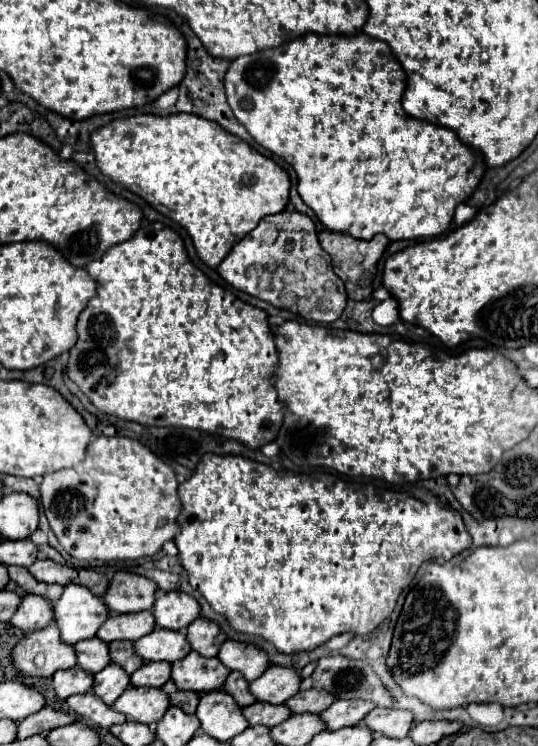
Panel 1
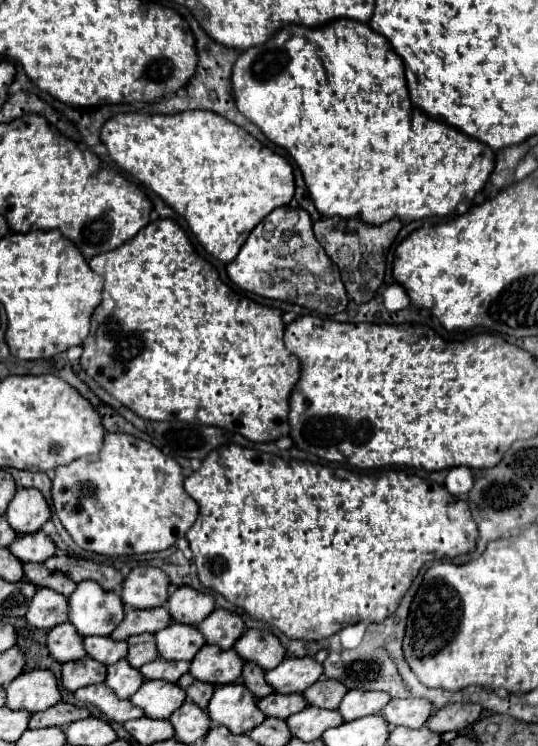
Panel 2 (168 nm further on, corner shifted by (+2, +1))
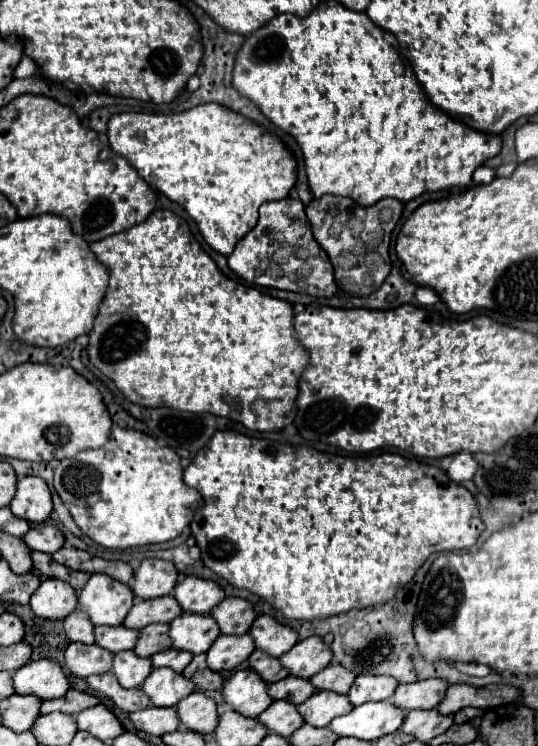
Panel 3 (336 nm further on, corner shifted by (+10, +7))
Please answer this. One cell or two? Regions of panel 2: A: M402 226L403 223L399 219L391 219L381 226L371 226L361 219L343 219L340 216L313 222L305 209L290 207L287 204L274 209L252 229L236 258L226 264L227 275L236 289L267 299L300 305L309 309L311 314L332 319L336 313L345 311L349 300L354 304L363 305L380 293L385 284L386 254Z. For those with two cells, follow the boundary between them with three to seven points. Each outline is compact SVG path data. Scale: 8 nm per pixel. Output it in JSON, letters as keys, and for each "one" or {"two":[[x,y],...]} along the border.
{"A":{"two":[[313,222],[313,235],[323,248],[323,251],[337,266],[341,283],[349,299]]}}

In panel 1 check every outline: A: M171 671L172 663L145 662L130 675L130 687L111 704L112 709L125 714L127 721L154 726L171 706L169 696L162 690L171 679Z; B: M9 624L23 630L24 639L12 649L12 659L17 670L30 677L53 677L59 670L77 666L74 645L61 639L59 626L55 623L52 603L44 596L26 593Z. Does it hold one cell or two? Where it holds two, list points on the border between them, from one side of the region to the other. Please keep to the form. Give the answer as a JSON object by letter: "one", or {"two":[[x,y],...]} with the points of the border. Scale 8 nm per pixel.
{"A":{"two":[[131,685],[146,686],[161,688]]},"B":{"two":[[54,621],[41,629],[25,633]]}}

